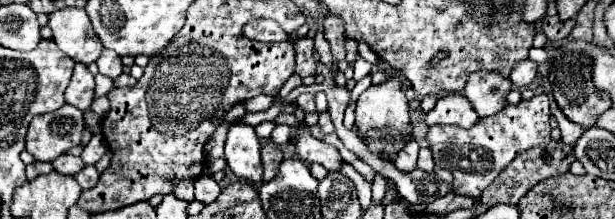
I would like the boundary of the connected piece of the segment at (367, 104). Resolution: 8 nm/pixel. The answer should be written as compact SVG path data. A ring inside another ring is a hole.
M390 77L380 85L368 87L356 103L356 127L366 135L370 127L398 127L410 131L408 99L398 77Z

